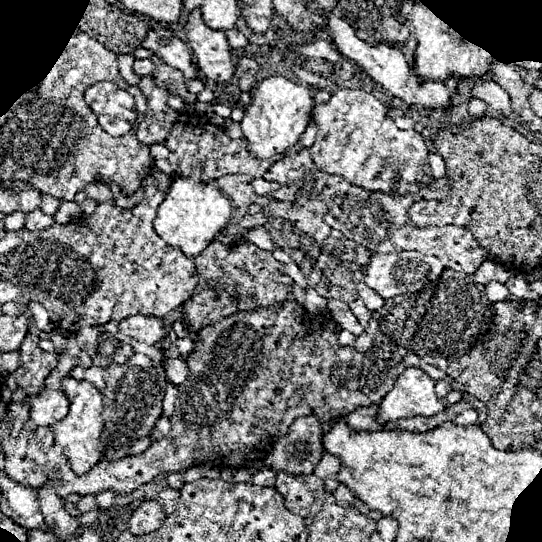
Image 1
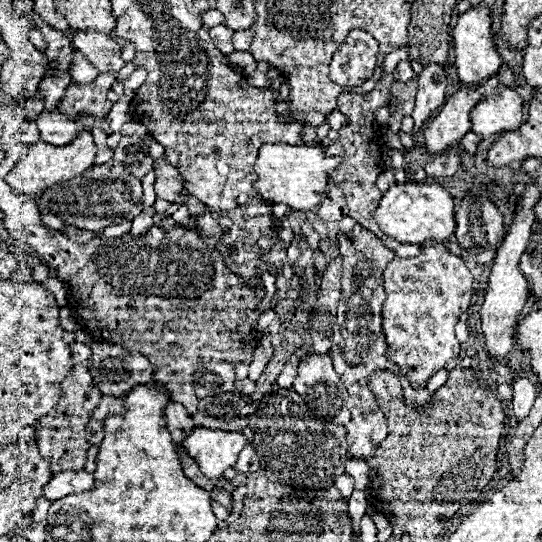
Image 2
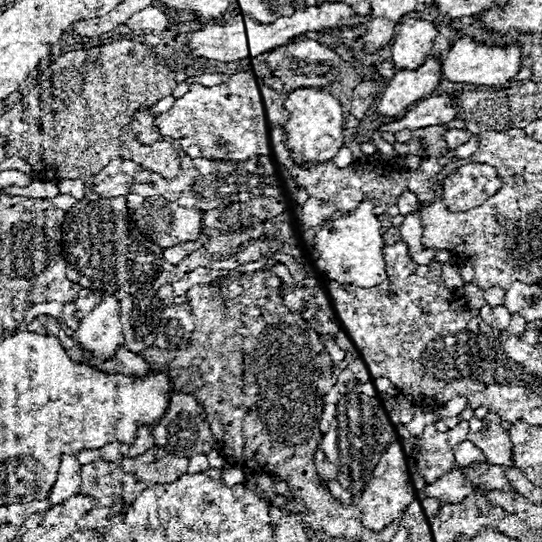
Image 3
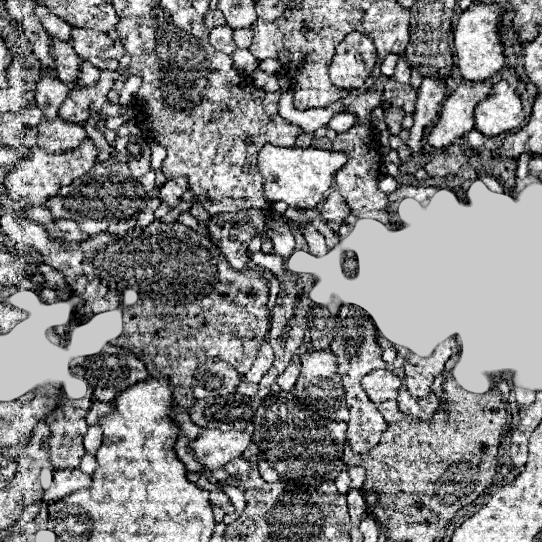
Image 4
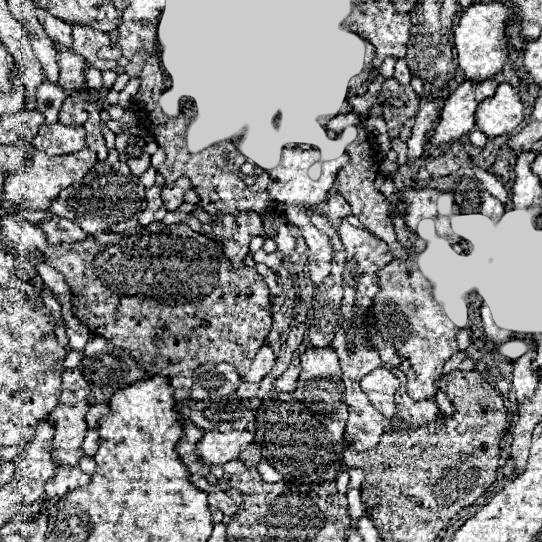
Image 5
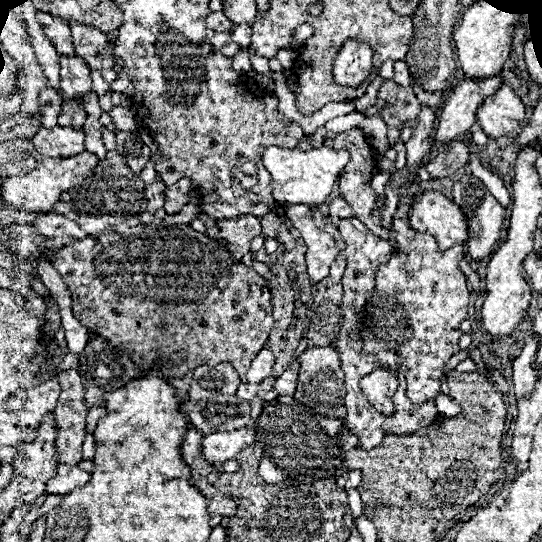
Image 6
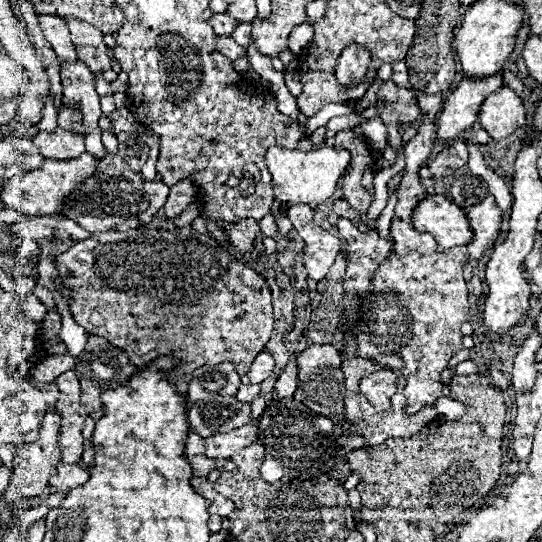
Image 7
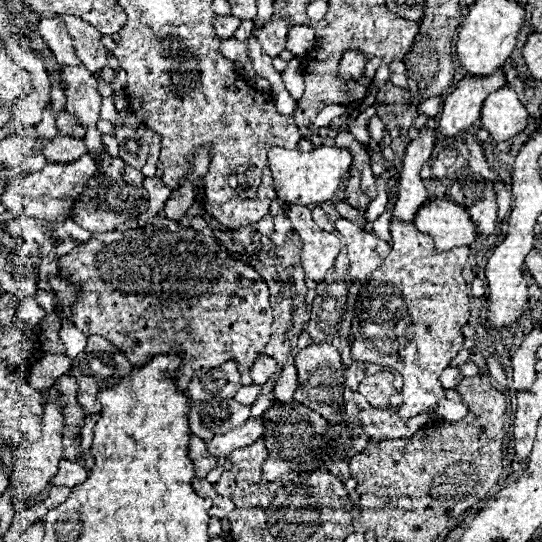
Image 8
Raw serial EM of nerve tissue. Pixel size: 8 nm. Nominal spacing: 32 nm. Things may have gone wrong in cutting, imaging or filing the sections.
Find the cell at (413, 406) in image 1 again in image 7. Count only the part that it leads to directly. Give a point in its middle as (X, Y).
(221, 446)

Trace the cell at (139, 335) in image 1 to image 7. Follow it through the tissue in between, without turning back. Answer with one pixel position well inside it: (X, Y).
(182, 196)

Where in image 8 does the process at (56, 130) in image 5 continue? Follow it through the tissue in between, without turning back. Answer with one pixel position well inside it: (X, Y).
(63, 150)

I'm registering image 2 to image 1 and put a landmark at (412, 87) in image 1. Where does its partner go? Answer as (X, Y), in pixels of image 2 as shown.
(496, 324)

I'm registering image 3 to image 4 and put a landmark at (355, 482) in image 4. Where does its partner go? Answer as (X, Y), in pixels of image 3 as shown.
(65, 190)

